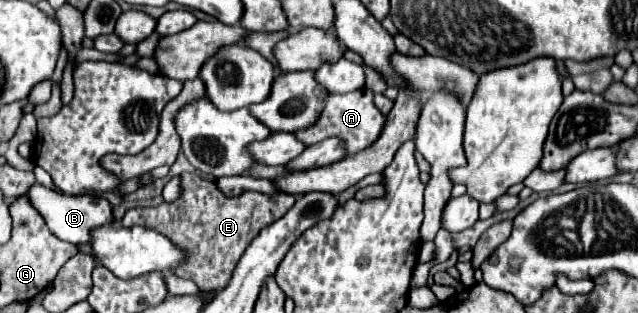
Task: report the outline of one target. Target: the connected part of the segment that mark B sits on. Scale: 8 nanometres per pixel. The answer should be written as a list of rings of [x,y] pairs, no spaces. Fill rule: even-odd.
[[[39,184],[31,186],[31,190],[27,192],[33,206],[43,214],[49,230],[65,242],[71,242],[75,246],[83,246],[91,242],[91,232],[95,228],[101,228],[105,224],[113,222],[113,210],[109,200],[105,198],[91,198],[91,196],[67,196],[67,194],[57,194],[49,188],[43,188]]]

